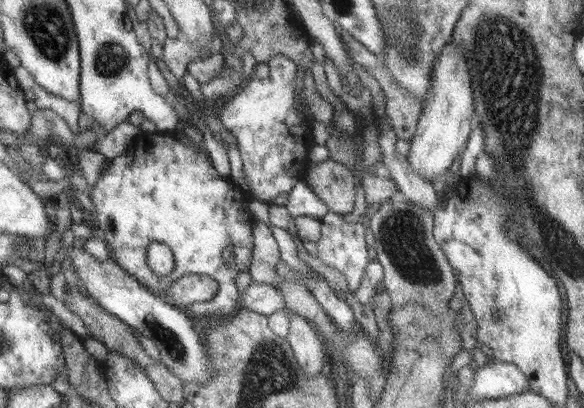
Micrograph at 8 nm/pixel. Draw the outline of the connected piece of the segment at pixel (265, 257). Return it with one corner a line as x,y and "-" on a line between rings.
261,220
252,224
254,237
254,258
249,266
249,273
253,282
262,282
277,286
279,276
276,274
276,264
282,259
279,243
270,228

